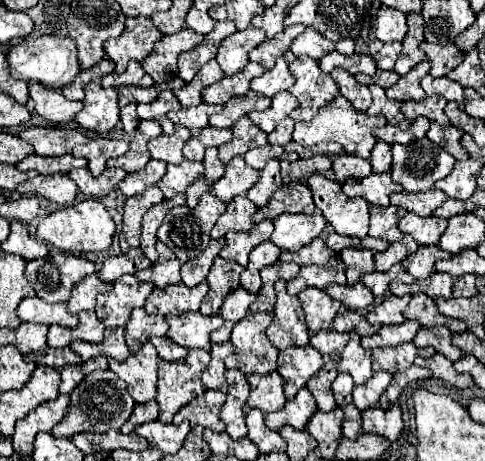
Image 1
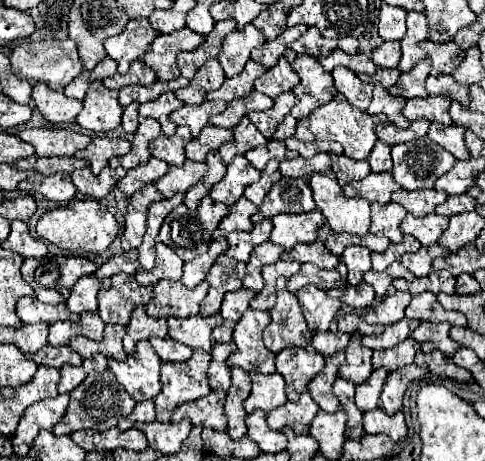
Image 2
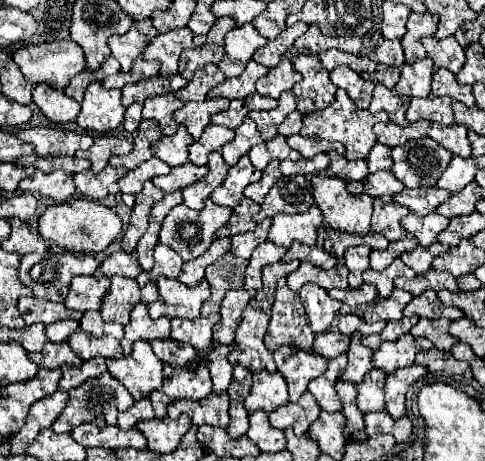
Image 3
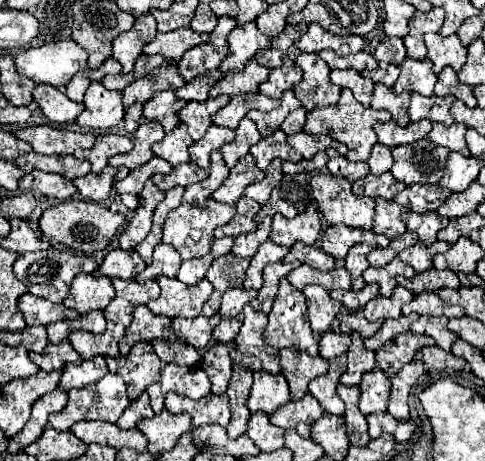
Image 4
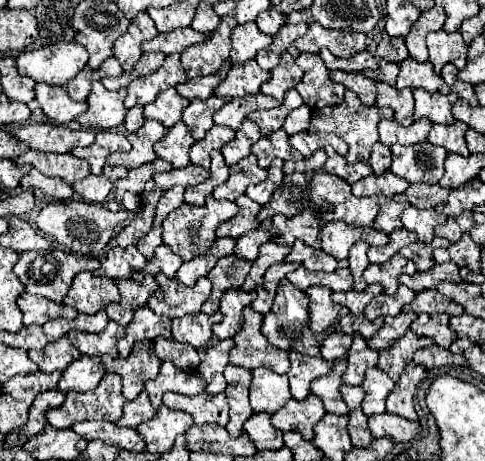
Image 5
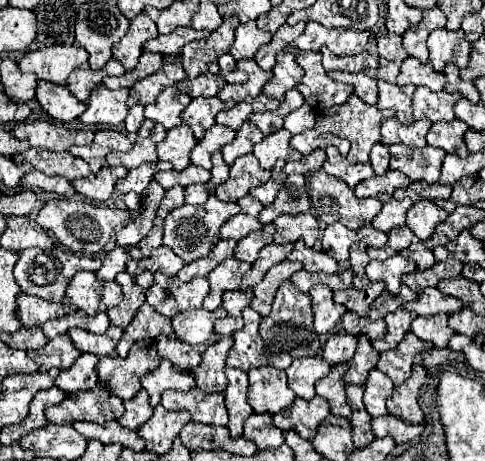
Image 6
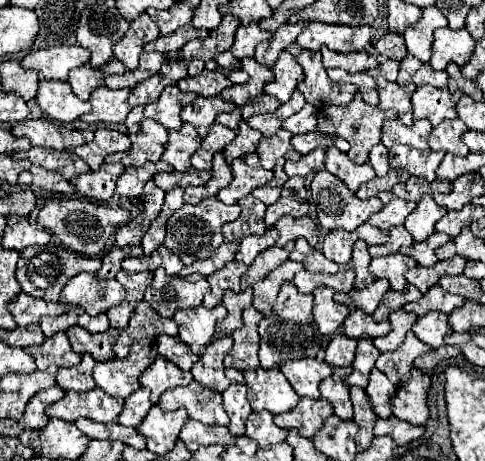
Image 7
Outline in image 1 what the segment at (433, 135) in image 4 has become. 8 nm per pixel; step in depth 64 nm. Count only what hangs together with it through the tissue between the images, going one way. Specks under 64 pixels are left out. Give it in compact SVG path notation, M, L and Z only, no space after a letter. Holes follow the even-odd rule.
M430 122L430 130L428 130L428 138L438 144L440 148L444 148L448 154L452 154L456 160L466 160L468 152L464 152L460 138L464 132L460 132L460 128L456 126L440 126L436 122Z

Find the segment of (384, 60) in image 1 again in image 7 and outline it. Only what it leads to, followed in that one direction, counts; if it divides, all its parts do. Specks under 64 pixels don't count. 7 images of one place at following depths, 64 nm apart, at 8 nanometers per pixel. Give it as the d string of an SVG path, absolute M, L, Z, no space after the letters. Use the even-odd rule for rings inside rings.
M388 32L384 34L378 42L376 42L376 50L392 60L402 60L406 56L406 44L404 44L404 38L400 34L394 34L394 32Z

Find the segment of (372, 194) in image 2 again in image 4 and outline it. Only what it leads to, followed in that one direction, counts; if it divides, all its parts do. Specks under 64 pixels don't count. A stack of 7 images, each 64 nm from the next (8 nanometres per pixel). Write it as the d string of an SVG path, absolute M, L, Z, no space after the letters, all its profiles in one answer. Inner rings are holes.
M384 172L380 176L374 176L374 174L368 174L360 180L356 180L352 184L352 192L356 196L370 196L370 198L386 198L386 200L392 200L398 192L402 192L406 186L404 182L396 180L390 172Z

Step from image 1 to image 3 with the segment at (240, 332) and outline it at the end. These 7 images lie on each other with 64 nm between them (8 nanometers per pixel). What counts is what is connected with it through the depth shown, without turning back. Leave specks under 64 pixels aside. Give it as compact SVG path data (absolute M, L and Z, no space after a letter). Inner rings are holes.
M248 306L242 314L242 322L236 328L234 350L230 352L228 360L232 364L240 364L250 372L266 370L270 374L276 372L274 352L264 346L264 334L268 328L270 316L264 310Z

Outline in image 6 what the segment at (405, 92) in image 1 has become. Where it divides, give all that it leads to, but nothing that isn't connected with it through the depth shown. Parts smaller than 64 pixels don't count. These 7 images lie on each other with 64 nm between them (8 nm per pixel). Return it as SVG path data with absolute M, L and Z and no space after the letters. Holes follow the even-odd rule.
M408 56L400 66L396 84L398 86L414 84L414 86L428 86L432 90L442 90L446 84L446 76L444 76L444 72L436 72L430 62L422 64L420 60Z

